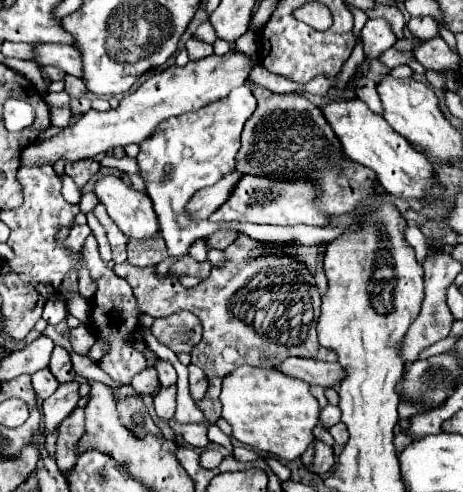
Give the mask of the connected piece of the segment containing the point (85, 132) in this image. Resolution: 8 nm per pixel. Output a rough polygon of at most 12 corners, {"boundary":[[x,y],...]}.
{"boundary":[[231,51],[151,75],[107,113],[31,143],[21,165],[77,161],[145,141],[167,117],[247,81]]}

